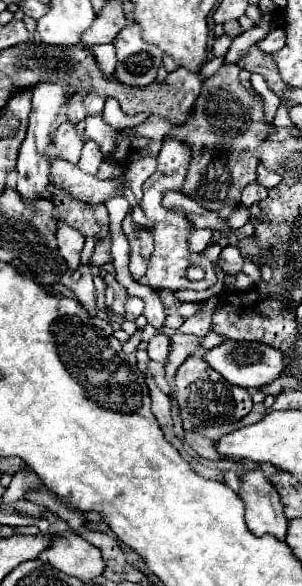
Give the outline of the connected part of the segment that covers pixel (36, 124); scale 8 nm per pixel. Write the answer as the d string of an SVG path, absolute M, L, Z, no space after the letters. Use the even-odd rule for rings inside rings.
M41 83L33 89L33 109L29 115L27 137L19 149L19 159L17 159L17 191L25 201L37 201L39 193L49 187L49 161L45 159L45 151L51 145L53 121L59 115L59 111L65 107L65 103L67 103L67 97L61 85Z

